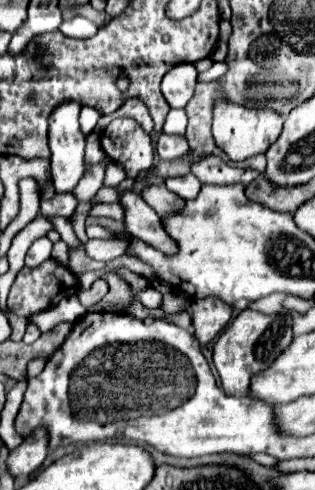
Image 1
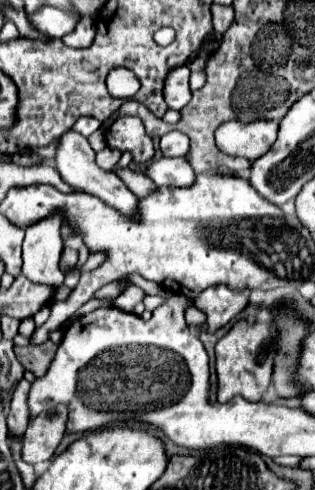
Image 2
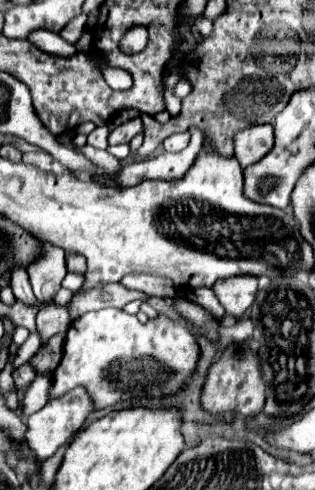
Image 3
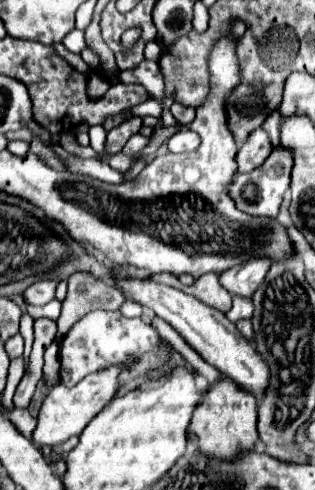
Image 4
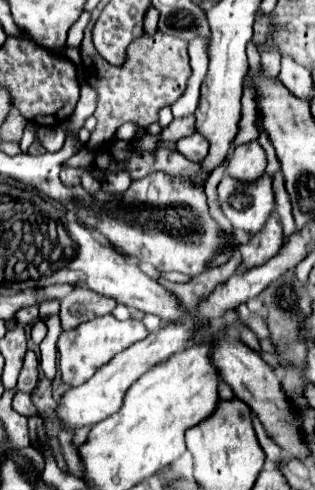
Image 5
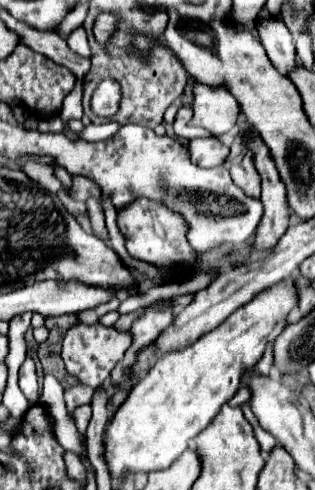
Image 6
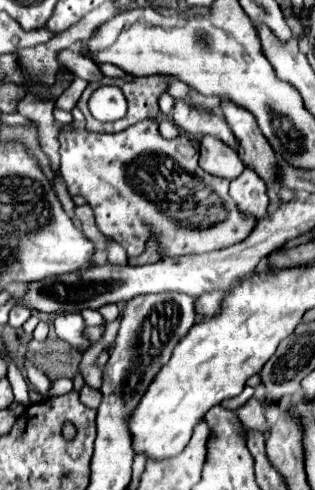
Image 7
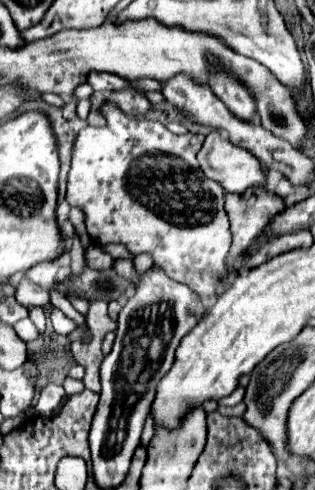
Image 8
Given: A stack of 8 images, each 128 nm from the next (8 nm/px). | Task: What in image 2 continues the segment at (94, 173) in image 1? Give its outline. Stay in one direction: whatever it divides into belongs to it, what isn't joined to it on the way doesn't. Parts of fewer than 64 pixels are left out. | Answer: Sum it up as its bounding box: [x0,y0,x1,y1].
[96,148,122,172]

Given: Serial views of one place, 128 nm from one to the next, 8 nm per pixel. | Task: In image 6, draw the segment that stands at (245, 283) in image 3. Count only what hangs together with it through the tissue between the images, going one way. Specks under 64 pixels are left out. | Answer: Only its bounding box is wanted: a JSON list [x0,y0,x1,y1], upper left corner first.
[248,138,288,250]

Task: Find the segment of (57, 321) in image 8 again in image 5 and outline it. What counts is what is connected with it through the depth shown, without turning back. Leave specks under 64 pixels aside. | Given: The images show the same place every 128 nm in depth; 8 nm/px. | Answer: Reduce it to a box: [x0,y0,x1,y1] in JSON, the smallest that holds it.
[58,314,148,386]

